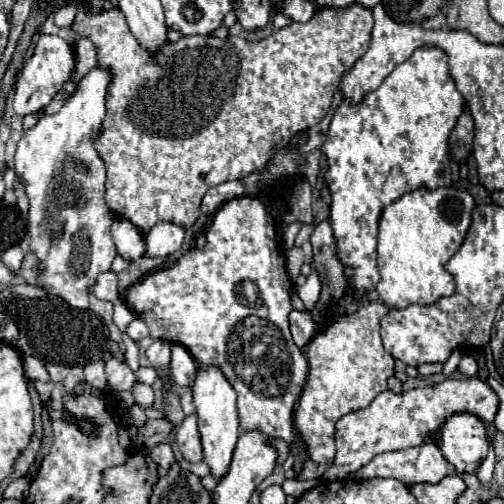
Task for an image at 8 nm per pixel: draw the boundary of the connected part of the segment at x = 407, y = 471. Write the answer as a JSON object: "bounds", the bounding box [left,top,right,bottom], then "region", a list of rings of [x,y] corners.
{"bounds":[348,442,450,484],"region":[[[424,442],[414,448],[398,450],[398,452],[384,452],[370,460],[364,468],[348,474],[348,478],[370,480],[374,476],[382,478],[396,478],[404,484],[420,484],[440,482],[450,470],[450,464],[442,456],[440,448],[434,442]]]}

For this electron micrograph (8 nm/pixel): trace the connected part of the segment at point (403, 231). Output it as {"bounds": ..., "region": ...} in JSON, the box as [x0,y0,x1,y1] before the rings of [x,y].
{"bounds":[376,186,476,308],"region":[[[440,186],[434,190],[418,188],[414,192],[404,194],[396,202],[388,204],[388,208],[384,208],[380,218],[380,230],[378,230],[380,282],[376,284],[376,292],[388,308],[406,308],[410,304],[428,306],[440,300],[442,296],[452,296],[452,292],[456,290],[456,282],[452,274],[446,272],[446,262],[458,252],[460,244],[464,242],[464,236],[472,222],[474,206],[476,202],[470,192],[458,190],[454,186]]]}

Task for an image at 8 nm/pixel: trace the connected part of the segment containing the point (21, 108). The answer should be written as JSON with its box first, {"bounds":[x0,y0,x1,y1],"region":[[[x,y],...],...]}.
{"bounds":[14,34,74,116],"region":[[[40,34],[38,38],[38,46],[36,46],[36,54],[28,60],[28,64],[24,66],[20,80],[18,80],[18,88],[16,88],[16,96],[14,96],[14,112],[18,116],[26,116],[38,110],[38,106],[46,106],[46,100],[52,100],[58,90],[70,80],[70,74],[74,70],[74,46],[66,40],[58,36],[48,36],[48,34]]]}

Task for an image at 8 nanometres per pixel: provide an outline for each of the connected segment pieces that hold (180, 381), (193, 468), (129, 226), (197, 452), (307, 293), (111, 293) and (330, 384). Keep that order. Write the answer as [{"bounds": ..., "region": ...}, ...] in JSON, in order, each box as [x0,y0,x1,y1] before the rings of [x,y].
[{"bounds":[170,344,196,386],"region":[[[172,344],[170,370],[178,386],[192,386],[192,380],[196,378],[196,362],[190,356],[190,352],[180,344]]]},{"bounds":[180,459,210,477],"region":[[[182,459],[180,461],[180,466],[182,469],[190,471],[199,477],[203,477],[210,474],[210,469],[204,461],[198,464],[191,464],[186,460]]]},{"bounds":[112,216,146,260],"region":[[[114,216],[112,218],[112,238],[114,238],[114,244],[116,244],[118,252],[124,258],[136,260],[136,258],[140,258],[146,252],[144,236],[130,220]]]},{"bounds":[176,414,202,462],"region":[[[196,414],[186,416],[184,422],[176,428],[176,444],[186,460],[190,462],[202,460],[202,444],[200,444],[200,434],[196,426]]]},{"bounds":[298,268,322,310],"region":[[[312,268],[312,272],[308,274],[308,280],[304,286],[298,286],[298,294],[300,294],[300,300],[304,302],[304,306],[308,310],[312,310],[316,306],[316,300],[320,296],[320,290],[322,290],[322,284],[320,284],[320,276],[316,276],[316,270]]]},{"bounds":[92,270,118,304],"region":[[[112,270],[102,272],[96,280],[96,286],[92,288],[92,294],[100,300],[108,300],[114,304],[114,300],[118,300],[118,290],[116,290],[116,274]]]},{"bounds":[294,302,394,464],"region":[[[364,302],[354,314],[336,314],[332,324],[308,342],[308,380],[294,412],[294,424],[302,434],[310,460],[326,464],[334,460],[336,422],[354,410],[366,408],[394,374],[394,358],[384,350],[380,340],[380,318],[388,314],[382,302]]]}]

